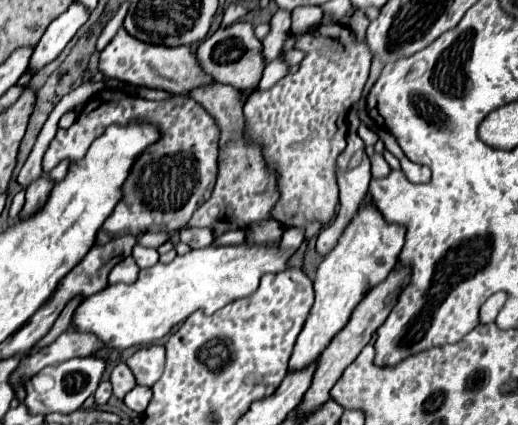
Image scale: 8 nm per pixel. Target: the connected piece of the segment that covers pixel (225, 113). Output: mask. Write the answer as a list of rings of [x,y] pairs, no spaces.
[[[210,84],[210,88],[194,88],[190,96],[202,104],[218,122],[222,136],[220,136],[220,168],[218,168],[218,180],[214,186],[214,192],[208,202],[204,202],[188,222],[188,226],[206,226],[214,232],[214,236],[220,236],[228,230],[242,230],[250,222],[258,222],[264,218],[270,218],[270,208],[278,200],[276,180],[266,170],[266,164],[262,160],[262,154],[258,148],[248,146],[242,142],[244,136],[244,114],[242,114],[242,98],[236,88],[230,88],[230,84]]]

